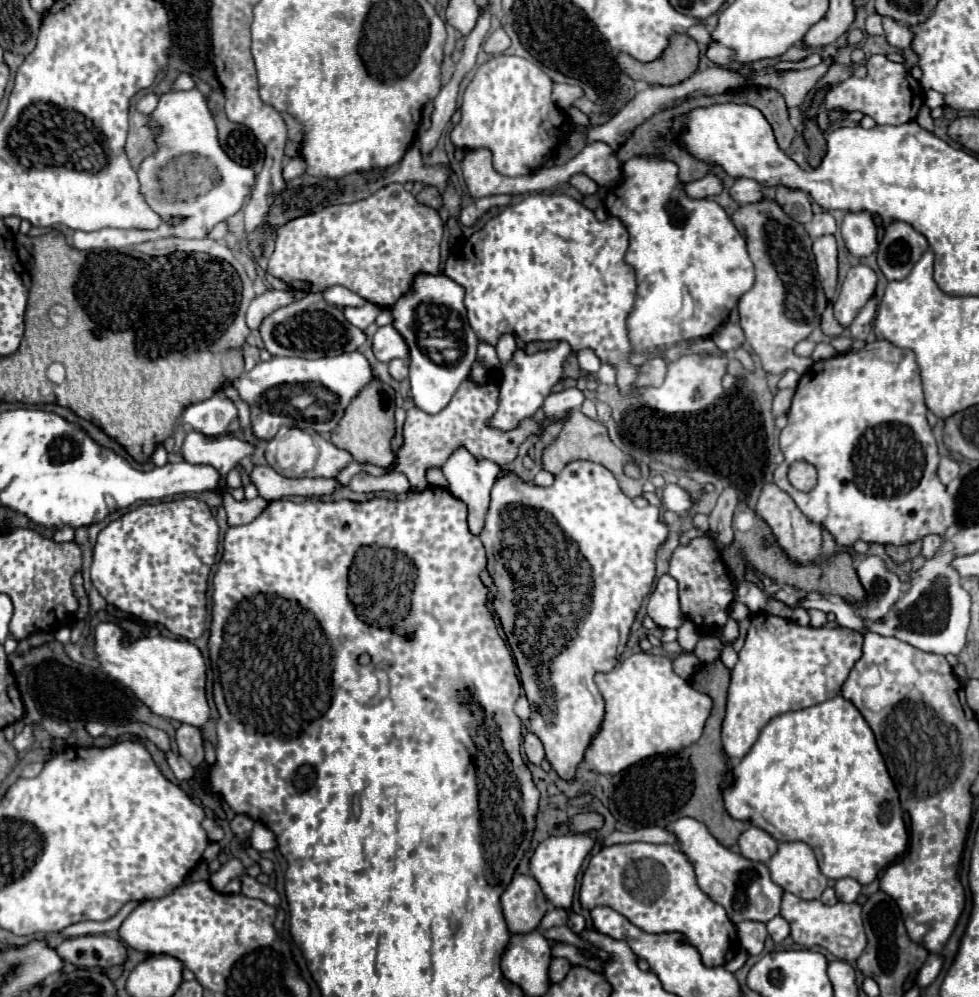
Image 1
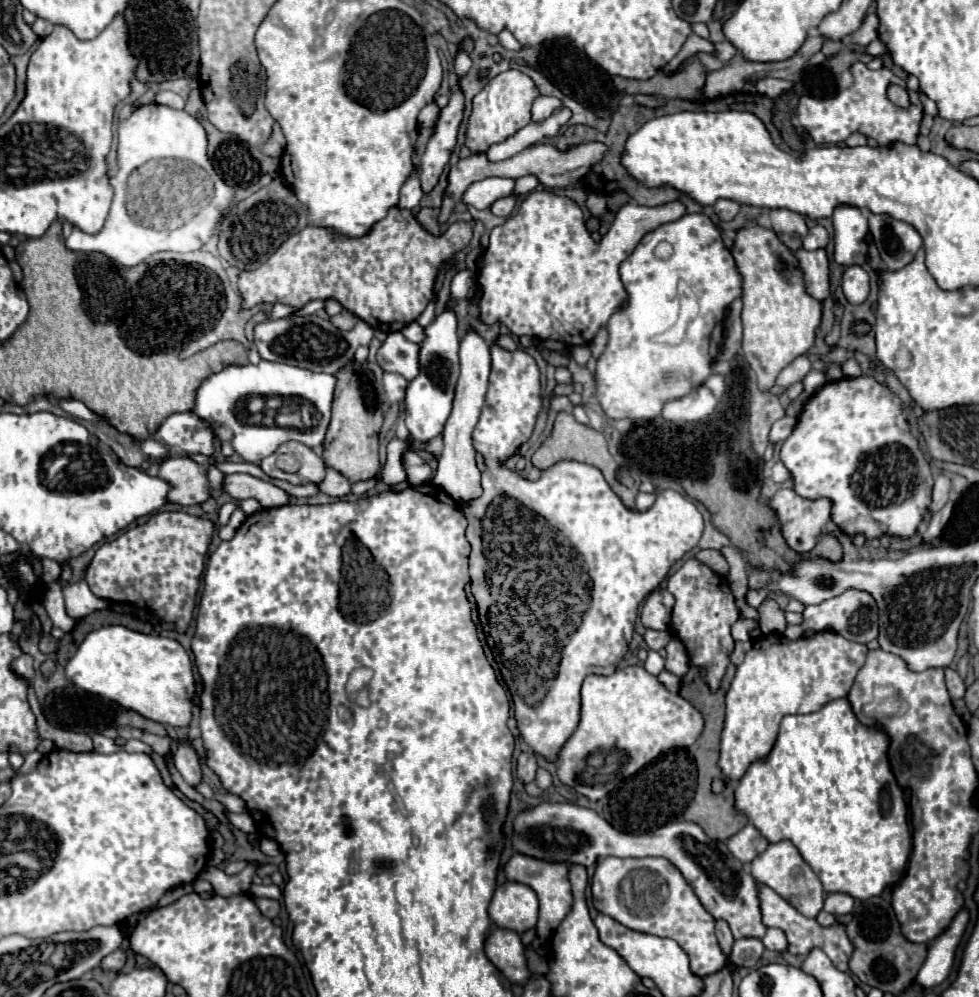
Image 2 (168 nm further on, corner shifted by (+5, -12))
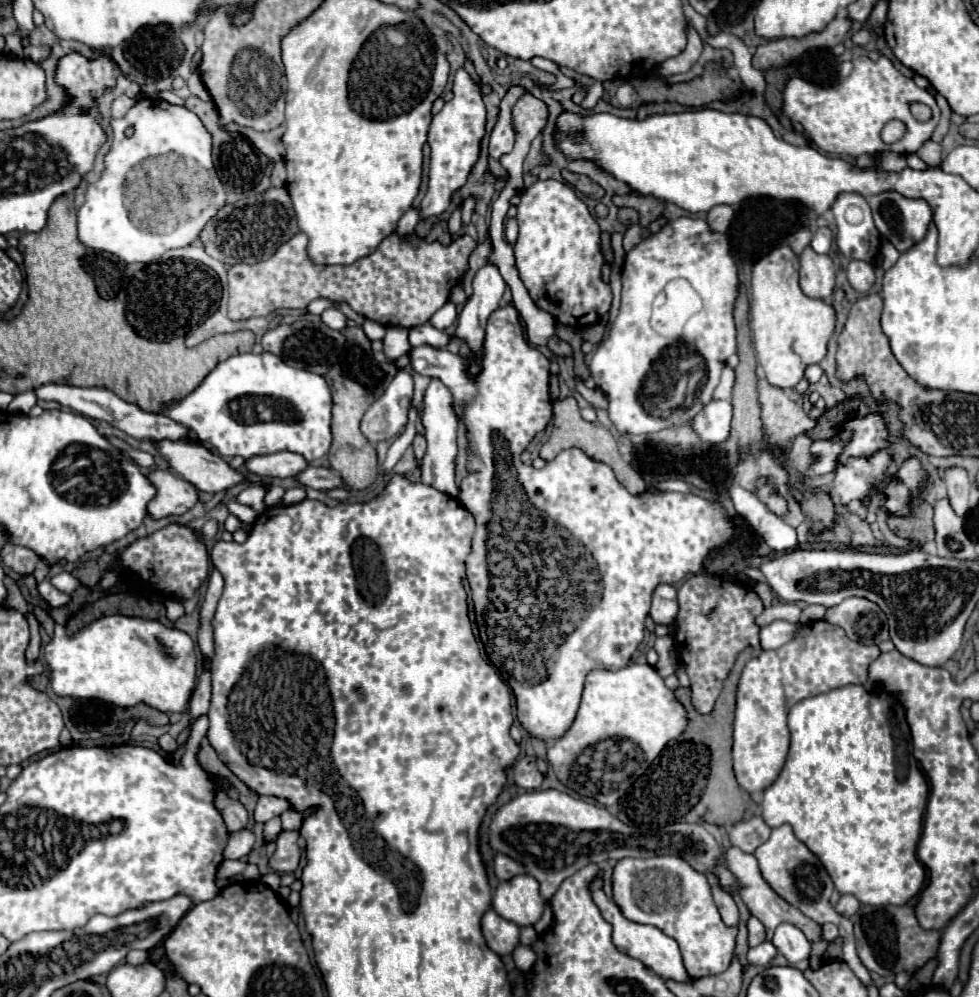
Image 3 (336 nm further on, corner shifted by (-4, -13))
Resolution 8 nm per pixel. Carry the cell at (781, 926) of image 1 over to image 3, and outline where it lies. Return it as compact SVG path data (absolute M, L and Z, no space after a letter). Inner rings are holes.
M781 923L775 929L773 945L781 955L787 957L789 963L799 963L803 959L809 959L811 955L811 941L807 941L805 933L791 923Z

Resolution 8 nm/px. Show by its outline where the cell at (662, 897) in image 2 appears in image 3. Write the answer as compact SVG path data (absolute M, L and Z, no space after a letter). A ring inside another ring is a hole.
M681 857L621 859L613 871L613 899L629 921L659 927L679 943L691 979L723 973L735 953L739 927L727 927L713 903L707 877Z

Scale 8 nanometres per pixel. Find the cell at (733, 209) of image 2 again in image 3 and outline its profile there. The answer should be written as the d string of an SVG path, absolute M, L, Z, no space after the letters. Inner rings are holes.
M717 205L715 209L711 209L707 213L707 225L709 225L711 231L725 233L729 229L729 223L731 223L733 215L735 215L733 207L729 207L729 205Z

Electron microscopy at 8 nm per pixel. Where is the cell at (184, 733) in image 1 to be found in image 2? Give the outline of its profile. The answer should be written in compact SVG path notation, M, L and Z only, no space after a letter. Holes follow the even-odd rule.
M178 744L178 750L174 752L174 764L180 772L180 776L190 784L198 784L200 778L202 778L202 772L200 772L200 762L198 762L198 756L194 752L192 746L188 744Z

